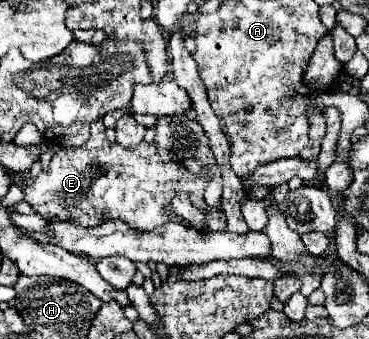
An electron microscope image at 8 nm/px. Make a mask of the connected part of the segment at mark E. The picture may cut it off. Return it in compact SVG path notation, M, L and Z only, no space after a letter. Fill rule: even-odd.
M102 120L94 122L92 134L86 144L78 148L64 148L54 154L48 172L42 172L34 180L16 178L16 184L26 184L26 202L34 206L42 218L72 220L80 226L98 226L106 220L120 218L130 228L154 230L166 222L182 222L174 214L166 214L164 208L178 192L188 192L192 204L206 210L204 188L208 174L190 174L174 162L162 162L152 142L142 142L134 150L124 150L118 144L108 144L104 136Z

